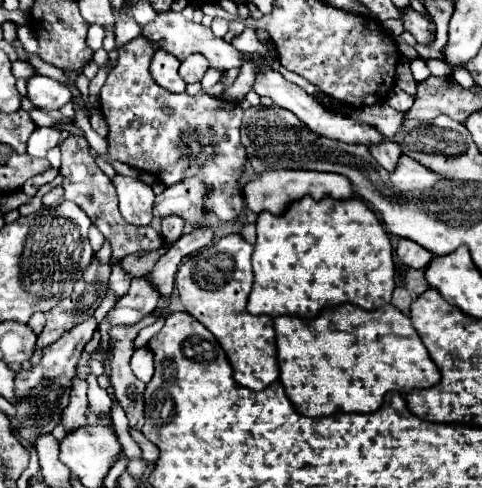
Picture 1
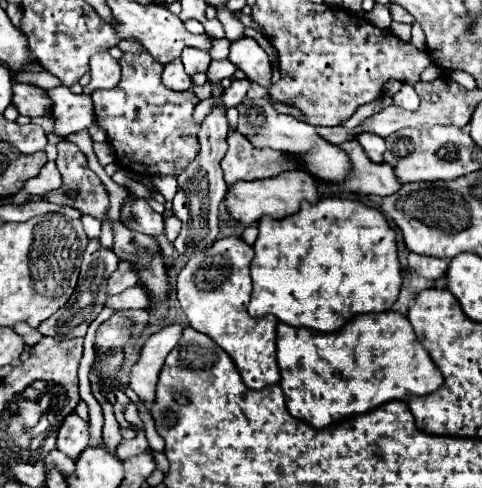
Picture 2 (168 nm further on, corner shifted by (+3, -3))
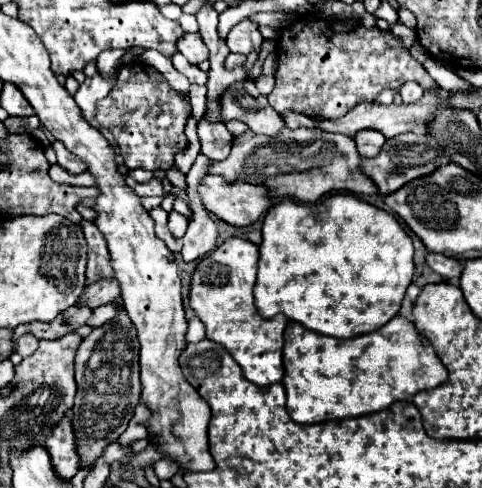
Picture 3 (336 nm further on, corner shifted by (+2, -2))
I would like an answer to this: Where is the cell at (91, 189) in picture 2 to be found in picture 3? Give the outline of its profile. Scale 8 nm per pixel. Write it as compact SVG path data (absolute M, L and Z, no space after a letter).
M54 142L52 148L56 150L56 156L58 156L58 164L62 168L66 168L70 174L80 174L80 172L86 172L86 164L82 164L82 160L78 160L78 156L74 156L72 152L66 150L66 146L62 142Z

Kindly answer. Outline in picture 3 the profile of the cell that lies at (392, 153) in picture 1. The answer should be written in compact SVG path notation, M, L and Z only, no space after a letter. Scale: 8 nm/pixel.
M362 130L362 132L358 132L358 136L354 136L354 142L356 142L358 154L364 158L370 158L380 152L386 138L378 130Z

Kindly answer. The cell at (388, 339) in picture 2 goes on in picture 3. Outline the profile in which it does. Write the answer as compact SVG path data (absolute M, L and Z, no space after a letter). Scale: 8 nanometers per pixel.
M394 316L388 324L372 334L362 334L356 338L340 340L310 332L298 322L290 322L284 330L284 388L286 388L286 408L290 418L298 424L316 424L326 420L340 418L358 418L366 414L380 412L396 400L408 400L416 392L436 388L448 380L448 370L436 356L430 342L416 330L416 326L402 318Z

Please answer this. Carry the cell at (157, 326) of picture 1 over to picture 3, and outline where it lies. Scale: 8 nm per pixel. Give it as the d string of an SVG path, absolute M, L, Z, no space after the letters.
M112 302L112 304L106 304L106 306L102 306L102 308L96 308L96 310L92 312L92 316L86 320L86 324L92 326L92 328L98 328L98 326L110 322L110 320L116 316L116 312L118 312L118 306L116 306L116 304L118 304L118 302Z

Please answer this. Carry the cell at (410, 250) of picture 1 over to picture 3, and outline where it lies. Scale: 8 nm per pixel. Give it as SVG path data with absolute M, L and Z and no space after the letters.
M428 254L426 260L428 260L428 266L430 266L434 272L442 274L448 282L458 282L458 278L460 278L460 274L462 274L462 264L460 264L458 260L448 258L448 256L444 256L444 254Z

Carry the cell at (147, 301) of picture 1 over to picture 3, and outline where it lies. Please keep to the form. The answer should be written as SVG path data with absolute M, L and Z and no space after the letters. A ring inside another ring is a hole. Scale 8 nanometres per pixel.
M120 308L118 316L106 322L106 326L92 330L82 340L74 364L76 364L78 390L72 408L74 412L72 428L76 434L76 452L80 456L80 468L92 472L96 460L102 458L104 448L116 442L118 436L128 428L128 422L134 416L134 408L140 404L138 338L136 328L124 308ZM96 442L98 446L92 448L92 444Z

